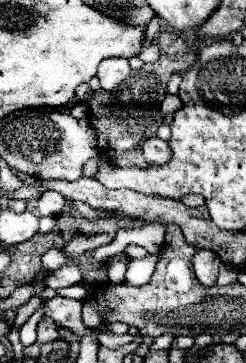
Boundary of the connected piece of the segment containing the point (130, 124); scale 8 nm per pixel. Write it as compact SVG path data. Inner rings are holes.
M164 31L158 35L158 47L160 47L160 59L156 63L148 63L142 69L128 75L126 81L122 81L112 93L108 91L96 91L92 99L88 101L90 113L92 113L92 125L98 133L98 145L102 157L114 159L120 167L148 167L142 155L142 143L148 141L148 137L156 137L158 127L162 125L162 111L160 103L166 95L166 85L174 71L186 71L194 61L194 51L178 37L174 31Z

